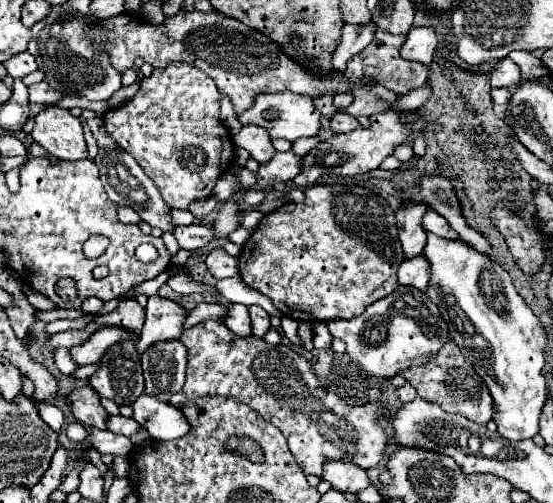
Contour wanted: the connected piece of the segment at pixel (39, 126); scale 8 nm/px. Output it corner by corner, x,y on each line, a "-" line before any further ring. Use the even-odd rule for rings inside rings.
44,107
36,117
32,139
58,159
86,159
86,139
78,117
62,107

